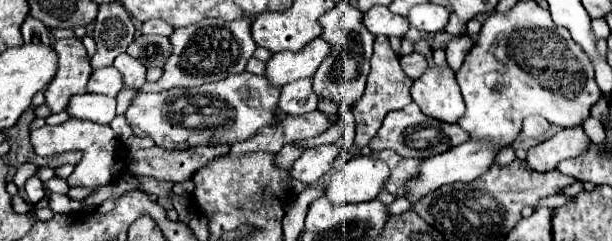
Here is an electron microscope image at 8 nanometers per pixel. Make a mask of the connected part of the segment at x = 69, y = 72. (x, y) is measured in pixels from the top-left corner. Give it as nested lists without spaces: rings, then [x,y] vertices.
[[[79,38],[55,40],[53,50],[59,58],[55,80],[45,90],[45,104],[51,112],[63,112],[69,98],[85,94],[85,84],[93,72],[89,56]]]

